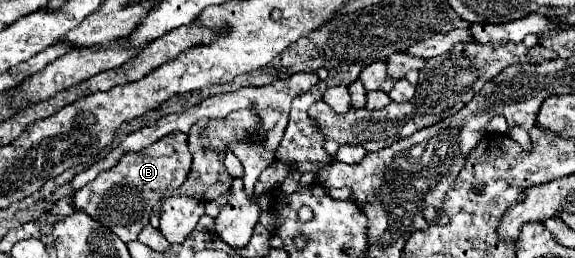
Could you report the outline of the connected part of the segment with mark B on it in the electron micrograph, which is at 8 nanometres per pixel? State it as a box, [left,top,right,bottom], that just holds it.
[73,132,191,242]

